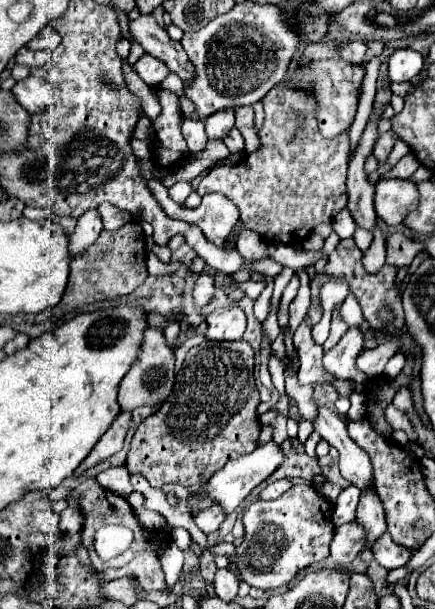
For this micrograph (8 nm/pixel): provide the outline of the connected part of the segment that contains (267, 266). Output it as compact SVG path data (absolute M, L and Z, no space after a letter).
M264 259L264 261L260 261L260 263L256 263L256 265L252 267L252 271L264 271L264 273L268 273L268 275L272 275L272 277L274 277L280 269L282 269L282 265L276 263L276 261L272 261L272 259Z

